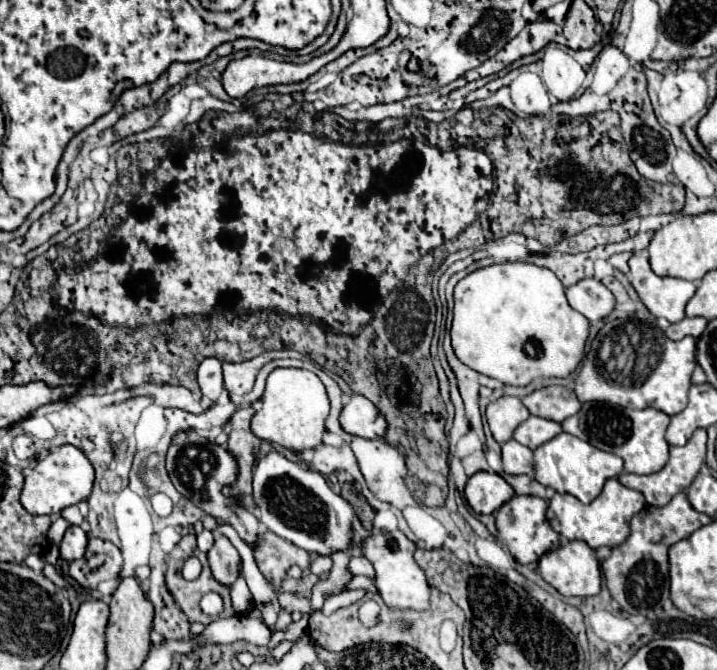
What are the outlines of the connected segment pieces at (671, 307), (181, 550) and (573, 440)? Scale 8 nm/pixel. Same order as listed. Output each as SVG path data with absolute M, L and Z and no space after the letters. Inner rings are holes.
M637 253L629 259L629 267L629 283L653 317L665 317L669 323L677 323L685 317L685 305L695 295L695 283L655 275L647 257Z
M193 533L183 535L183 537L181 537L181 541L177 543L177 547L175 547L175 549L169 553L165 581L167 581L169 591L171 591L171 593L173 593L173 597L175 597L177 605L183 609L183 613L189 617L189 621L191 621L191 623L193 623L193 621L201 621L203 625L209 625L211 621L215 621L215 617L205 615L205 613L201 611L201 607L199 607L201 597L203 597L205 593L209 593L209 591L217 591L217 593L223 597L223 601L225 601L225 611L221 613L221 617L233 617L233 605L231 605L231 587L225 587L223 583L217 583L217 579L213 579L213 575L211 575L211 571L209 571L207 555L205 555L205 553L201 553L201 551L197 551L197 547L193 549ZM193 553L195 553L195 555L201 559L201 563L203 563L203 573L201 573L201 575L199 575L195 581L185 581L185 579L183 579L183 575L181 575L181 567L183 567L185 559L187 559L189 555L193 555Z
M561 433L535 449L535 479L557 493L569 493L577 497L581 503L591 503L601 493L603 483L609 477L617 477L621 471L623 459L613 453L605 453L569 433Z

